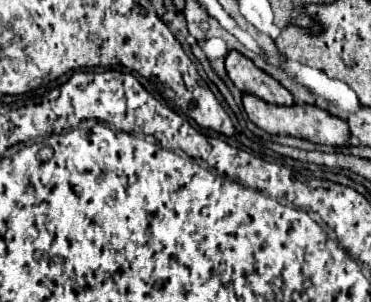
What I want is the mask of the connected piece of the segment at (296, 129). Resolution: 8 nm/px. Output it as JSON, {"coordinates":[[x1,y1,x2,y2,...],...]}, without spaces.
{"coordinates":[[244,95,244,109,248,113,248,119,260,127,262,131,270,135,292,135,300,137,318,145,330,145,330,147,348,147,350,145,350,129,346,121,330,115,328,111,314,107,314,105,292,105,292,107,282,107,282,105,270,105,254,95]]}

